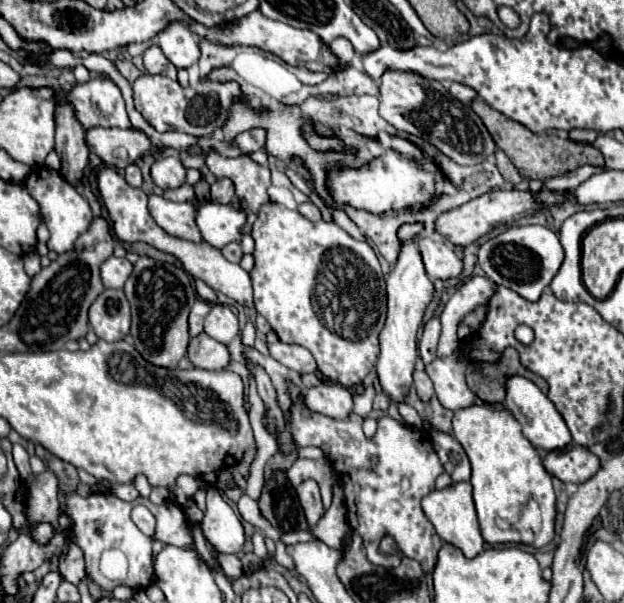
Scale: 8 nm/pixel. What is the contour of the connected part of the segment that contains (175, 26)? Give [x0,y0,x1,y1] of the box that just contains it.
[158,22,200,68]

